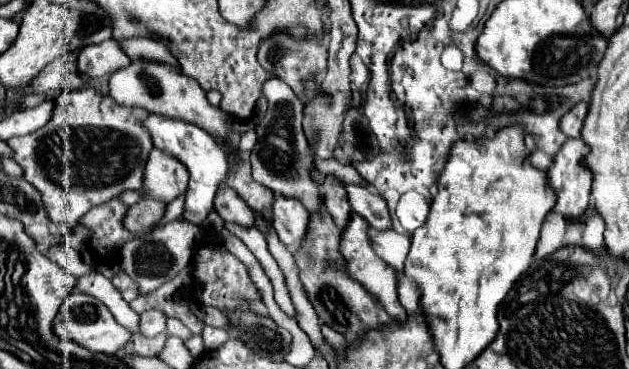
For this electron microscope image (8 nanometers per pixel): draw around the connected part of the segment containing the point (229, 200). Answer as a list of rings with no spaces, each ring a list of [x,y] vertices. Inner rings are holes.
[[[219,189],[215,197],[217,197],[215,211],[225,223],[235,223],[241,227],[255,227],[253,209],[233,189]]]

